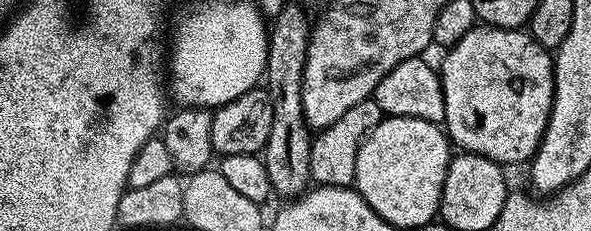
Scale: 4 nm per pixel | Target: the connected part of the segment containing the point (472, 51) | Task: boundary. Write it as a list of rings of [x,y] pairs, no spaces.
[[[477,24],[457,44],[446,47],[444,54],[447,55],[443,63],[438,63],[437,73],[445,98],[443,122],[448,139],[460,151],[485,156],[507,168],[518,162],[530,163],[549,124],[553,104],[555,68],[549,51],[534,42],[526,29],[502,30]]]

